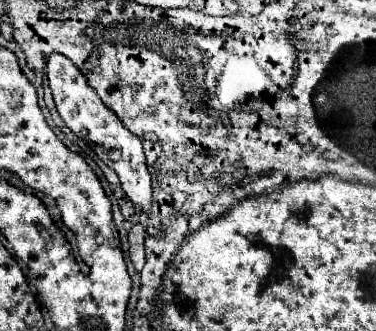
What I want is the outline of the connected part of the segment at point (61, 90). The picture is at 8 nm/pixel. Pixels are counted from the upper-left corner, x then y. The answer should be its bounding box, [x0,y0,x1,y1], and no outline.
[46,54,152,216]

